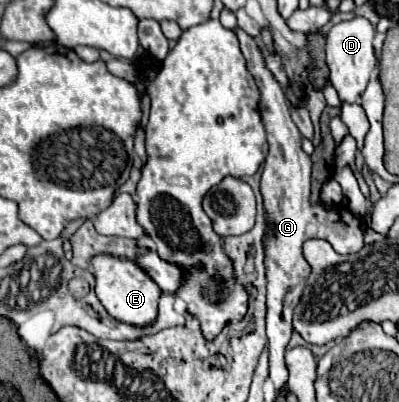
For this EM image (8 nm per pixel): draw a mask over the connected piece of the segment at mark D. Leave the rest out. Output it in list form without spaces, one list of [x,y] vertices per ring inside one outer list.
[[[352,17],[350,21],[342,21],[334,25],[326,35],[326,63],[330,67],[330,81],[338,91],[340,99],[346,103],[354,103],[360,97],[364,85],[368,85],[370,71],[378,63],[374,57],[372,39],[374,39],[374,27],[364,17]]]

